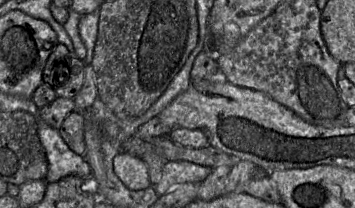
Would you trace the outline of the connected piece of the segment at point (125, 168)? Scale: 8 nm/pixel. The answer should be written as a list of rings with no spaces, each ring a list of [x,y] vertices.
[[[120,151],[113,158],[113,171],[125,187],[130,190],[143,190],[153,186],[149,169],[139,157]]]

